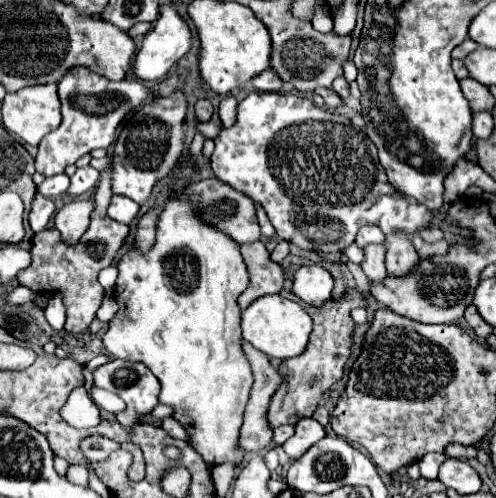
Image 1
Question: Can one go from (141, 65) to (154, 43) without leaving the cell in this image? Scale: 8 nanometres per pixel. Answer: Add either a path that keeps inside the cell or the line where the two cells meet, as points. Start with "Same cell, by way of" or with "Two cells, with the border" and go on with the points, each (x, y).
Same cell, by way of (159, 57)

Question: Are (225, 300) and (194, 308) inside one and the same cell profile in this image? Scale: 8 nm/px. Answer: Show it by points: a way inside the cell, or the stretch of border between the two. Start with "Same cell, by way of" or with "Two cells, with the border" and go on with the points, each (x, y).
Same cell, by way of (210, 309)

